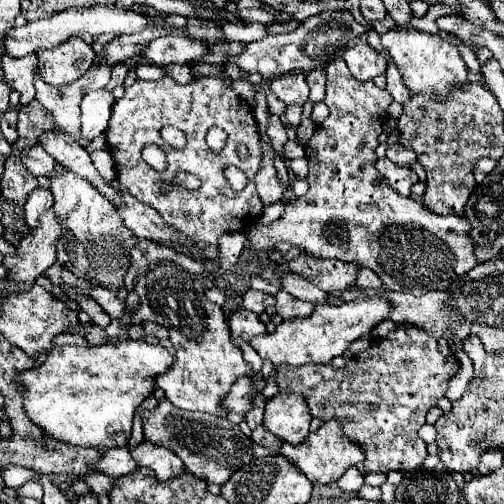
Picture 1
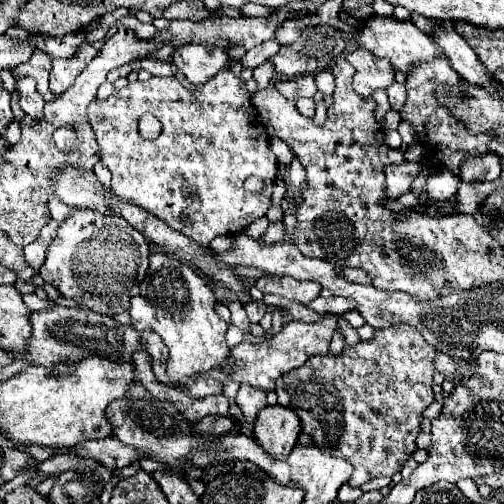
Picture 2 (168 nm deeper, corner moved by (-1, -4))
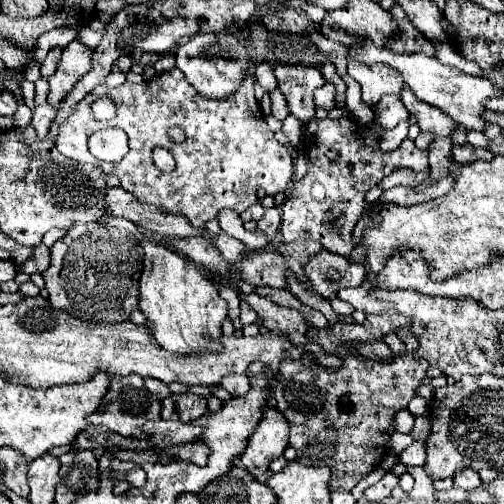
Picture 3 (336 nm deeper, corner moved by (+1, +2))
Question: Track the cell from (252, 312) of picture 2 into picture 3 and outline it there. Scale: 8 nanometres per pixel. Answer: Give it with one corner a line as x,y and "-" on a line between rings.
240,302
240,322
242,324
254,324
258,318
258,314
254,314
254,308
248,302

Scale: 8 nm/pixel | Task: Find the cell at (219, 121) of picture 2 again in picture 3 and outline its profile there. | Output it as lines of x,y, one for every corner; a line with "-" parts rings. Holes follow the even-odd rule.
178,68
140,84
126,82
106,90
104,86
98,86
60,126
56,146
66,158
96,164
106,174
118,176
122,182
120,186
130,190
138,200
162,206
174,214
184,214
194,226
206,226
222,208
244,212
258,202
260,192
270,196
286,192
292,180
292,152
286,144
280,144
268,128
260,104
254,98
254,78
248,78
238,88
238,94
232,94
222,102
198,98
-
104,94
112,98
116,106
116,116
112,120
96,120
92,114
92,102
-
106,126
122,128
130,140
130,150
118,164
100,162
88,152
88,138
-
170,126
180,126
186,132
184,144
174,144
168,138
166,130
-
154,146
162,146
174,154
176,168
170,174
164,174
154,166

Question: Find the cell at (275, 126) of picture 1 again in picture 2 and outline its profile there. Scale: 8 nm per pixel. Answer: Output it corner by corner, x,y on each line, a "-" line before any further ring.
270,61
264,62
264,64
253,70
253,77
257,81
258,91
265,89
270,84
273,74
274,68

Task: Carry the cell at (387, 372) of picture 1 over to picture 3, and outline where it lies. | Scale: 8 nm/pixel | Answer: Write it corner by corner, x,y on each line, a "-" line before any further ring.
386,310
380,314
366,316
364,324
344,324
338,322
334,326
326,326
310,334
314,342
318,342
328,354
338,354
344,364
340,370
332,372
324,366
318,366
310,354
304,354
298,362
282,362
278,370
278,378
272,384
272,394
276,400
276,408
286,416
290,424
290,446
296,450
296,460
304,466
328,466
332,470
328,488
330,490
346,490
350,492
364,476
368,476
378,462
380,456
386,452
388,440
394,434
392,418
400,408
406,408
408,402
414,398
416,388
422,384
422,378
426,376
428,362
420,358
416,352
406,352
402,356
396,356
392,362
374,362
374,360
358,360
356,356
346,352
346,346
354,346
354,342
368,342
370,338
384,338
388,332
396,332
398,328
410,328
410,320
394,310

